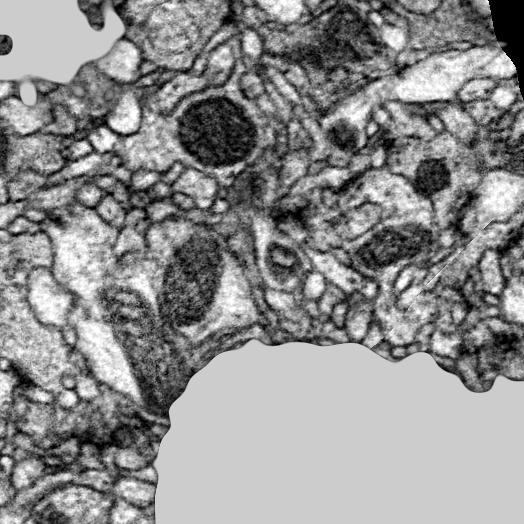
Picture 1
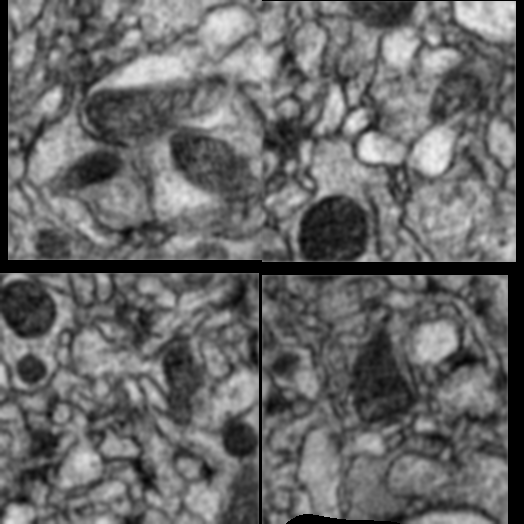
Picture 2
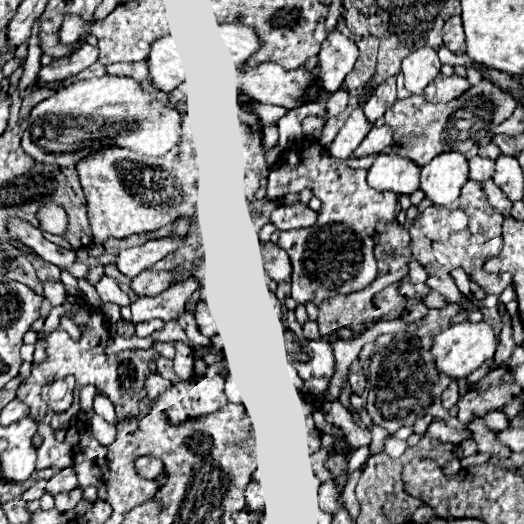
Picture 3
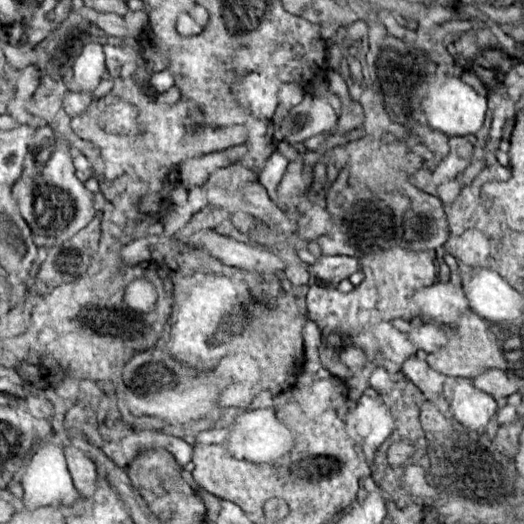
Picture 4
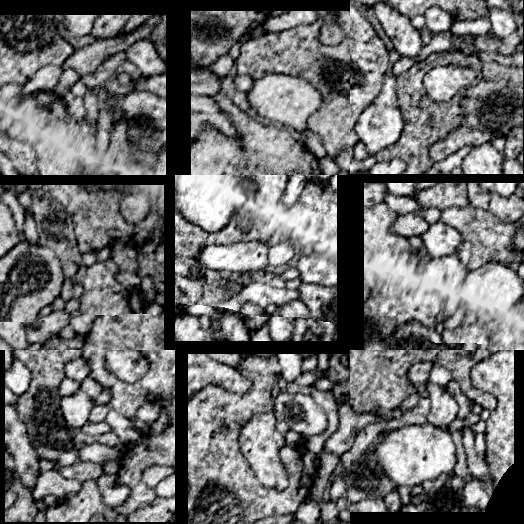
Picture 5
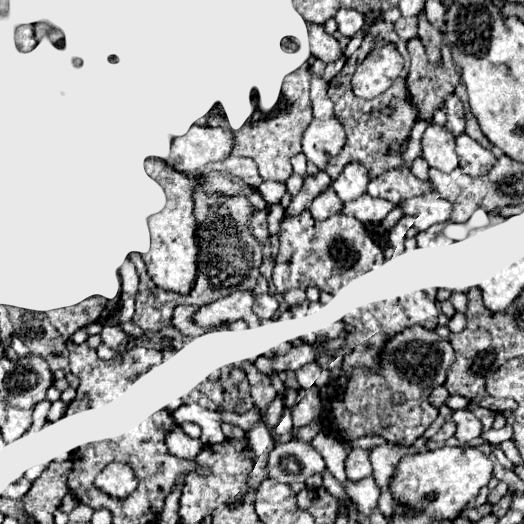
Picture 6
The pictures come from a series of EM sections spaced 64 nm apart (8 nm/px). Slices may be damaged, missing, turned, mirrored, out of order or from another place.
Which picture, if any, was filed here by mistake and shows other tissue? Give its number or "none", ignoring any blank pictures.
none

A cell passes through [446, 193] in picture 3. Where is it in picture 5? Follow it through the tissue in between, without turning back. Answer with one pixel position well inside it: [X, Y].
[490, 290]

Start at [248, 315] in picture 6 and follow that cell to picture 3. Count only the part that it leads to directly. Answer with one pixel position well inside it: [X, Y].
[130, 265]

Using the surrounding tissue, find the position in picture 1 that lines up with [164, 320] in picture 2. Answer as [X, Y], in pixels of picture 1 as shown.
[336, 280]

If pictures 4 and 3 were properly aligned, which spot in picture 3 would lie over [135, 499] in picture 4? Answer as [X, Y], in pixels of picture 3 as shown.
[33, 13]

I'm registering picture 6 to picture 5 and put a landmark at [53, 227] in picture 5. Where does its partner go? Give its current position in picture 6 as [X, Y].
[33, 329]

